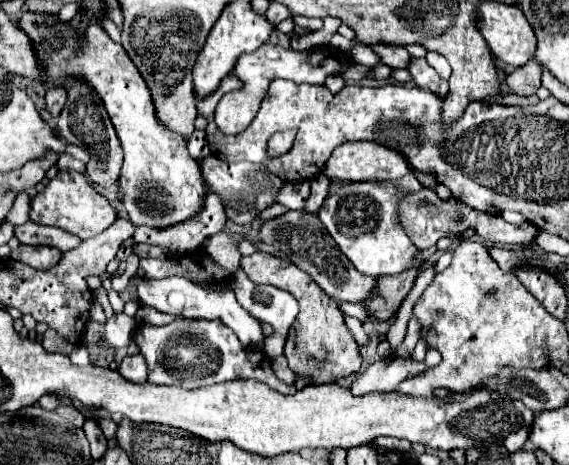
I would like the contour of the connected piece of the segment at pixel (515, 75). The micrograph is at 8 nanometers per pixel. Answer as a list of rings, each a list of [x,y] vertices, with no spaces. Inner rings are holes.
[[[533,58],[533,60],[529,60],[529,64],[525,64],[521,68],[515,68],[507,76],[507,82],[505,84],[515,94],[531,96],[541,86],[541,72],[543,72],[543,66],[537,62],[537,58]]]

